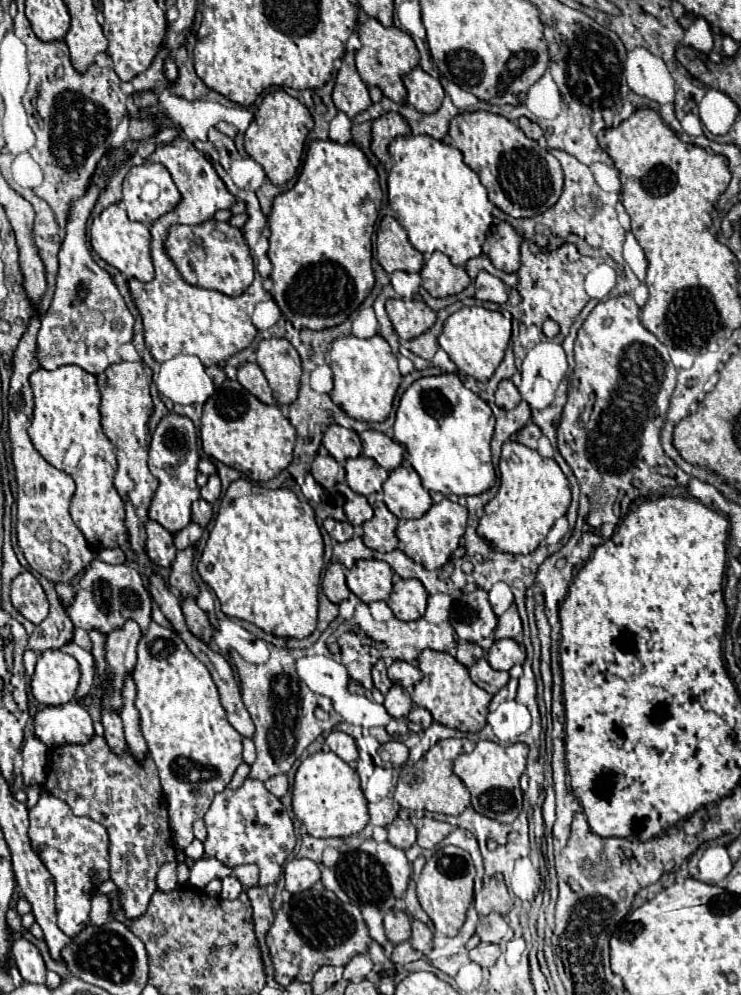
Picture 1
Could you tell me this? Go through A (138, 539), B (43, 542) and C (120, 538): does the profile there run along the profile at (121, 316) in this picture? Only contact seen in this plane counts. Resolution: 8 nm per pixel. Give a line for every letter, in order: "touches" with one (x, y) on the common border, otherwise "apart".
A: touches (108, 367)
B: touches (35, 343)
C: touches (70, 364)

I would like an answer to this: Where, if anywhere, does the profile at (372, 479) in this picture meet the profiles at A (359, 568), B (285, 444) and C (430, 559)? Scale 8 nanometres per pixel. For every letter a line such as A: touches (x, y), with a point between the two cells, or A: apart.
A: apart
B: apart
C: apart

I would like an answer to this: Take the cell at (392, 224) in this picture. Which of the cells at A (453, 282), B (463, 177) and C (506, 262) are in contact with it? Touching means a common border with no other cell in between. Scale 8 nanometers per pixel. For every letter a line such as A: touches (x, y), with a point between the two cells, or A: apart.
A: touches (423, 264)
B: touches (407, 236)
C: apart

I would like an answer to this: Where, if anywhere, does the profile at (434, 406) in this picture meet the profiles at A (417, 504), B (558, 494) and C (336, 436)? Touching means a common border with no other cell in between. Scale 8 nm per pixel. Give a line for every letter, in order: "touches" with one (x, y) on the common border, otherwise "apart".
A: touches (418, 475)
B: touches (497, 475)
C: apart

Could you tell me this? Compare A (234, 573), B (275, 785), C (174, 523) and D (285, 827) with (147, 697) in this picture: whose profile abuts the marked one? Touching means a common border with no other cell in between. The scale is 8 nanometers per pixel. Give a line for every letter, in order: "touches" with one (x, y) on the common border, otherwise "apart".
A: apart
B: apart
C: apart
D: touches (212, 801)

